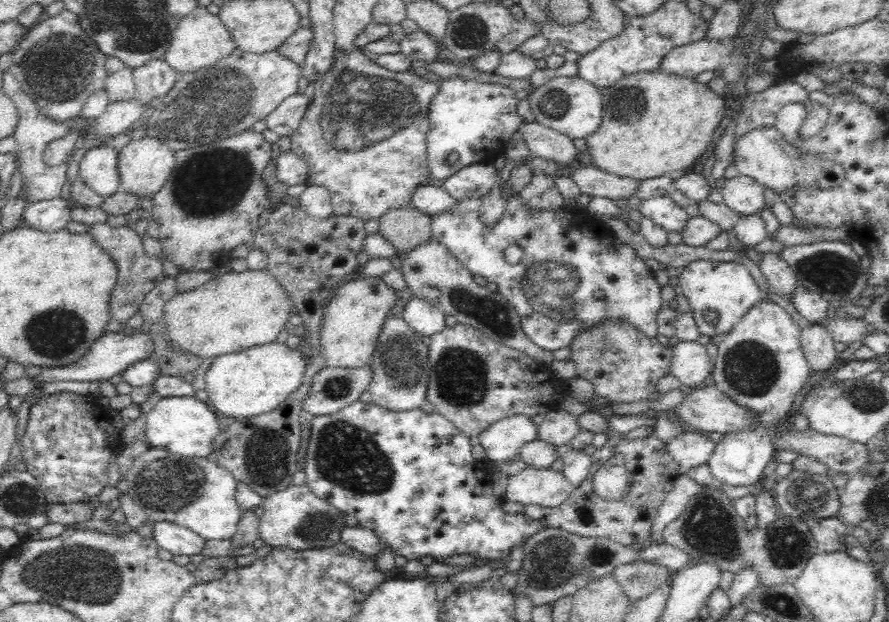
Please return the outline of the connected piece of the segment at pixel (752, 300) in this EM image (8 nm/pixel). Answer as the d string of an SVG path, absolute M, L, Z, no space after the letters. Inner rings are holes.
M704 259L691 261L680 269L678 277L680 278L678 290L689 300L700 334L713 340L719 334L730 332L744 314L762 300L758 284L746 267L736 261L718 263ZM708 309L718 313L718 322L714 326L704 320L704 313Z

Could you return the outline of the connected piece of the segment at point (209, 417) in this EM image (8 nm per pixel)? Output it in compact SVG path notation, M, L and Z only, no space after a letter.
M194 395L160 398L146 414L145 435L154 448L166 449L181 457L208 456L212 452L212 440L220 434L216 414L209 403L200 401Z

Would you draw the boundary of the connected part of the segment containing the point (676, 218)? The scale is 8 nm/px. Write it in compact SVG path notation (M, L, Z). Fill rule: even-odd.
M668 194L642 201L639 212L641 217L652 220L668 232L680 233L686 222L690 220L685 210L677 206Z

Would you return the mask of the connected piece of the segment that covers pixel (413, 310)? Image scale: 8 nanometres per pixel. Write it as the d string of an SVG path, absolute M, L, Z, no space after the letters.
M410 297L403 309L403 319L422 336L432 336L446 327L446 315L428 301Z

